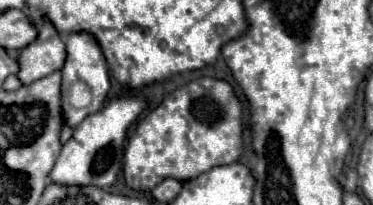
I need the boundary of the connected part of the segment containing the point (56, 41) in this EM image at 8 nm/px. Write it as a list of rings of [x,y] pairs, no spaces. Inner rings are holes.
[[[44,17],[36,43],[30,43],[20,51],[18,77],[22,83],[38,81],[54,71],[60,71],[64,67],[64,61],[66,45],[56,27],[50,23],[50,19]]]

